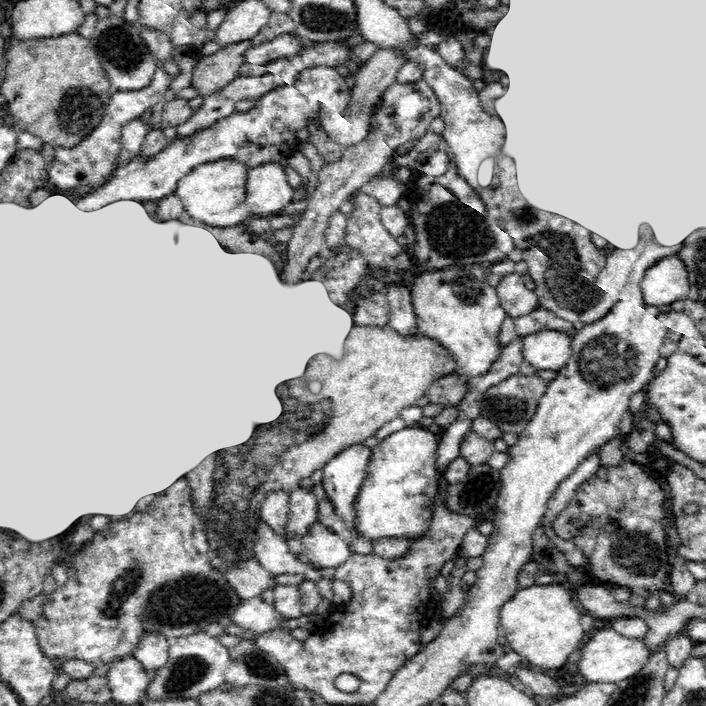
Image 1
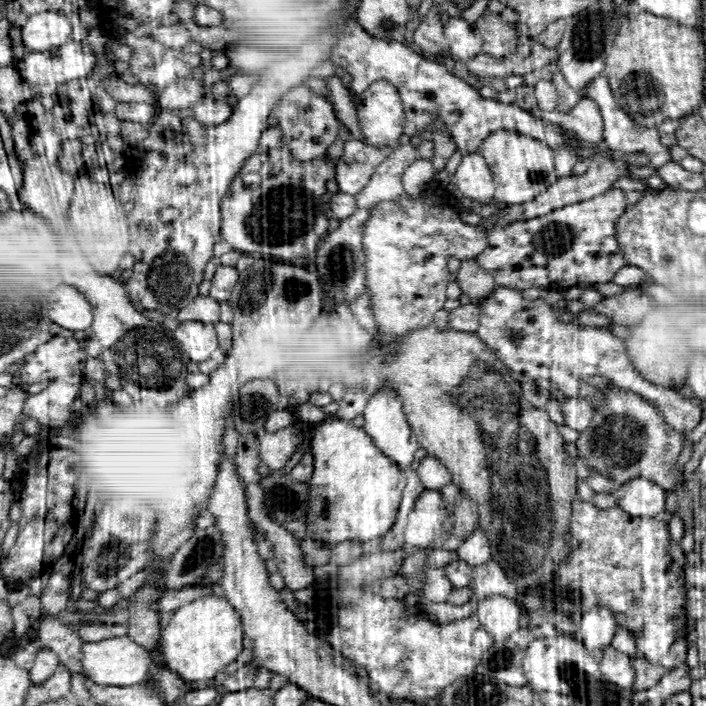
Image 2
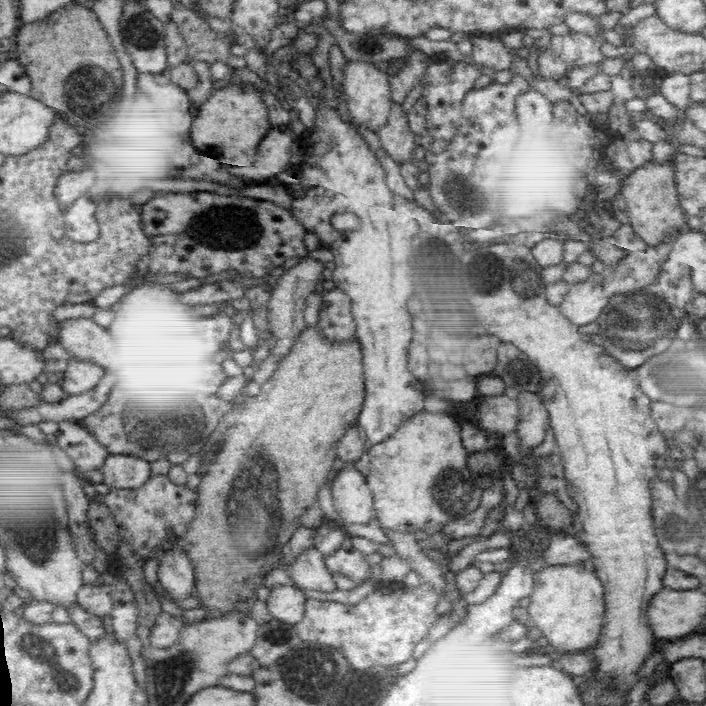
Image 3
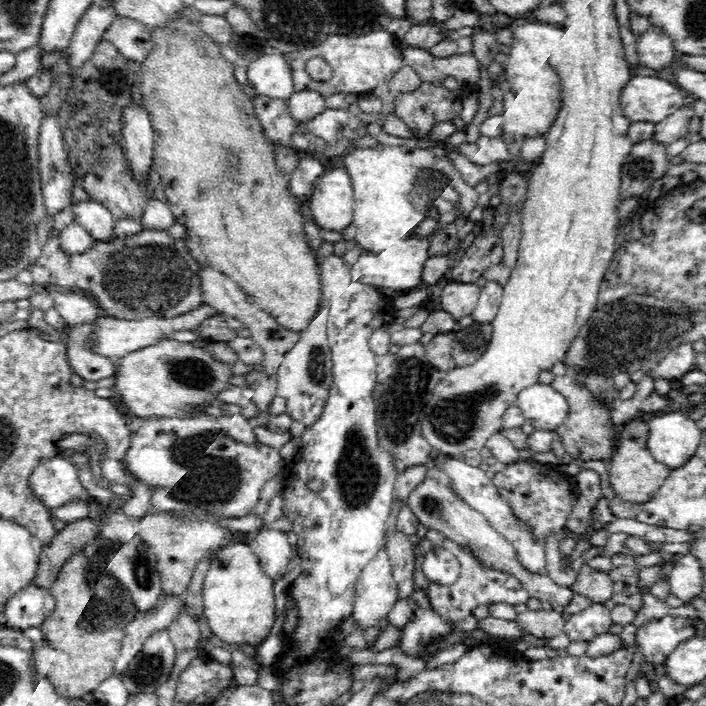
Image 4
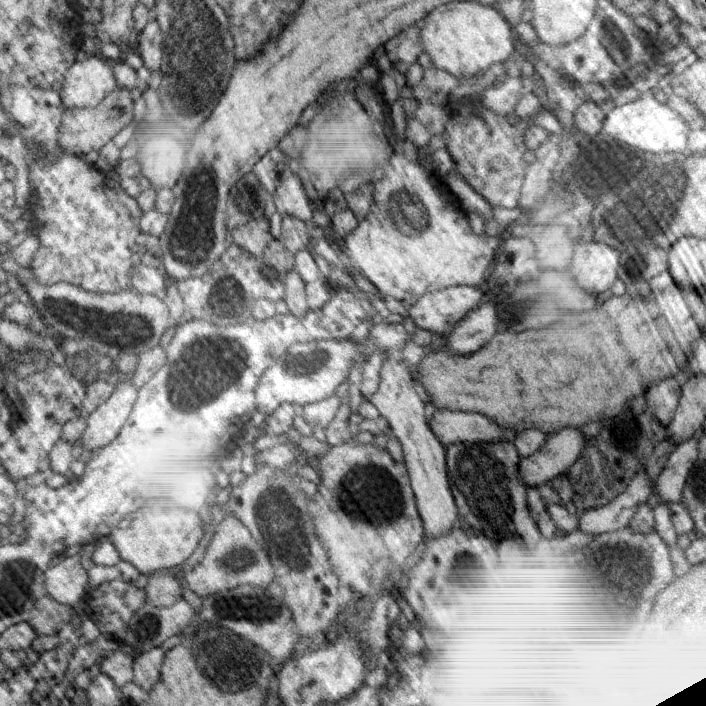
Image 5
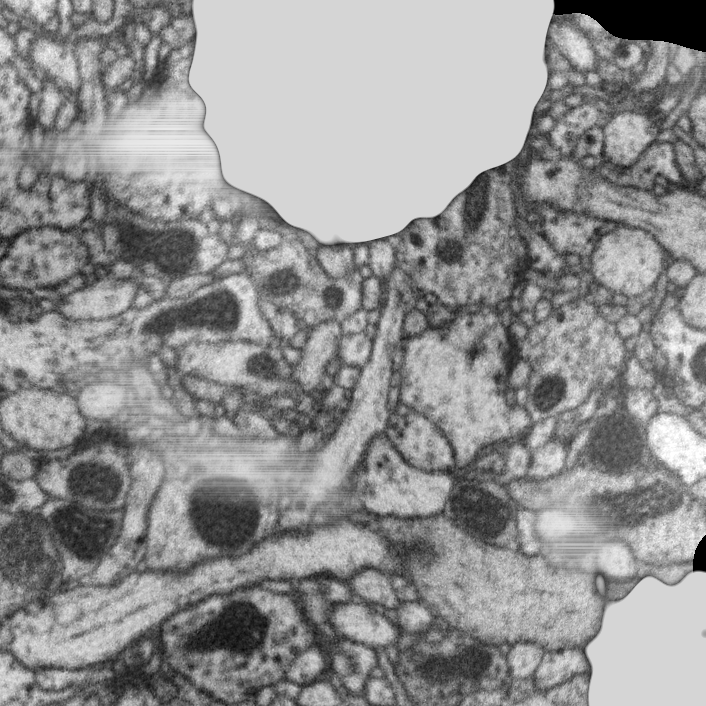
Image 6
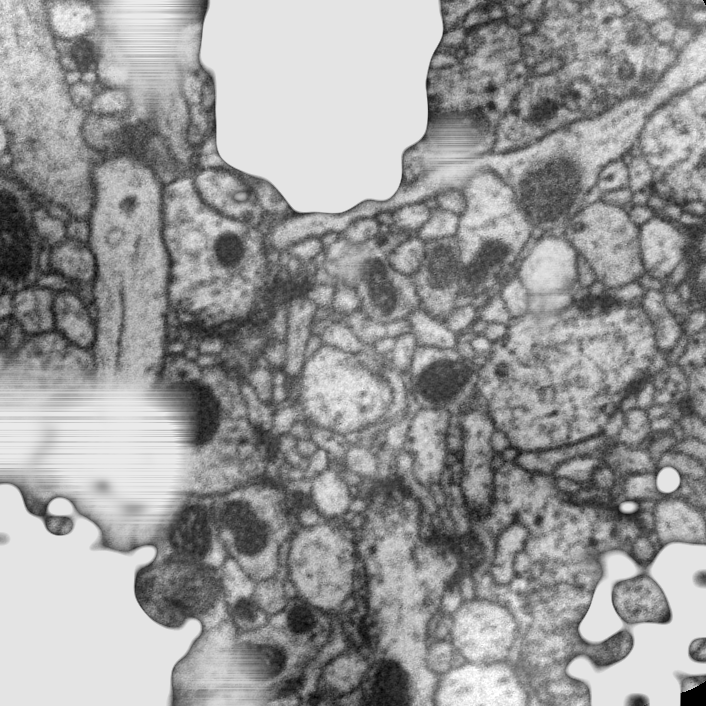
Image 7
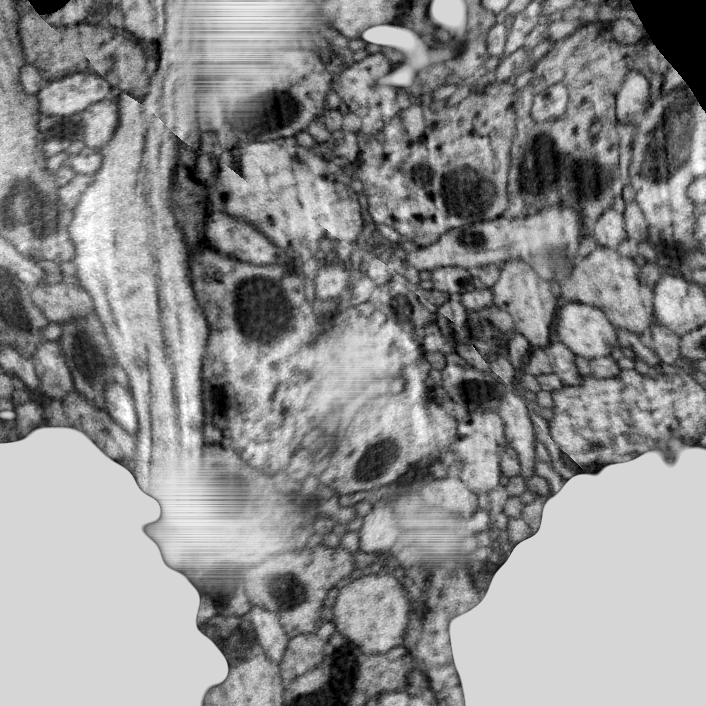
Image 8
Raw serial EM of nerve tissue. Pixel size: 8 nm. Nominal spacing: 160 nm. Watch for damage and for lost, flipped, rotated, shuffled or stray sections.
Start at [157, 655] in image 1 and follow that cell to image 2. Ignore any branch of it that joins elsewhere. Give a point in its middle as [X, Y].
[595, 629]

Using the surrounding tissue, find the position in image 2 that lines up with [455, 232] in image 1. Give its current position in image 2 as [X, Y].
[281, 217]

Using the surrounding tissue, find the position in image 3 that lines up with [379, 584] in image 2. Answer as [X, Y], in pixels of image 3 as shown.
[400, 560]

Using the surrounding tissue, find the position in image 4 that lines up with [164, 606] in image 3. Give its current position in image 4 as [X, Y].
[123, 61]

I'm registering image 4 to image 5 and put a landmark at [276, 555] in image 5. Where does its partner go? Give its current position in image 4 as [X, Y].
[176, 498]

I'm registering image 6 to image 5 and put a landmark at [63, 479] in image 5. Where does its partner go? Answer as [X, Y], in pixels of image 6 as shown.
[5, 323]

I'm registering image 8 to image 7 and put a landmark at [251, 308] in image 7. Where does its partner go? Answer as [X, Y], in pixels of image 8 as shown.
[286, 372]

